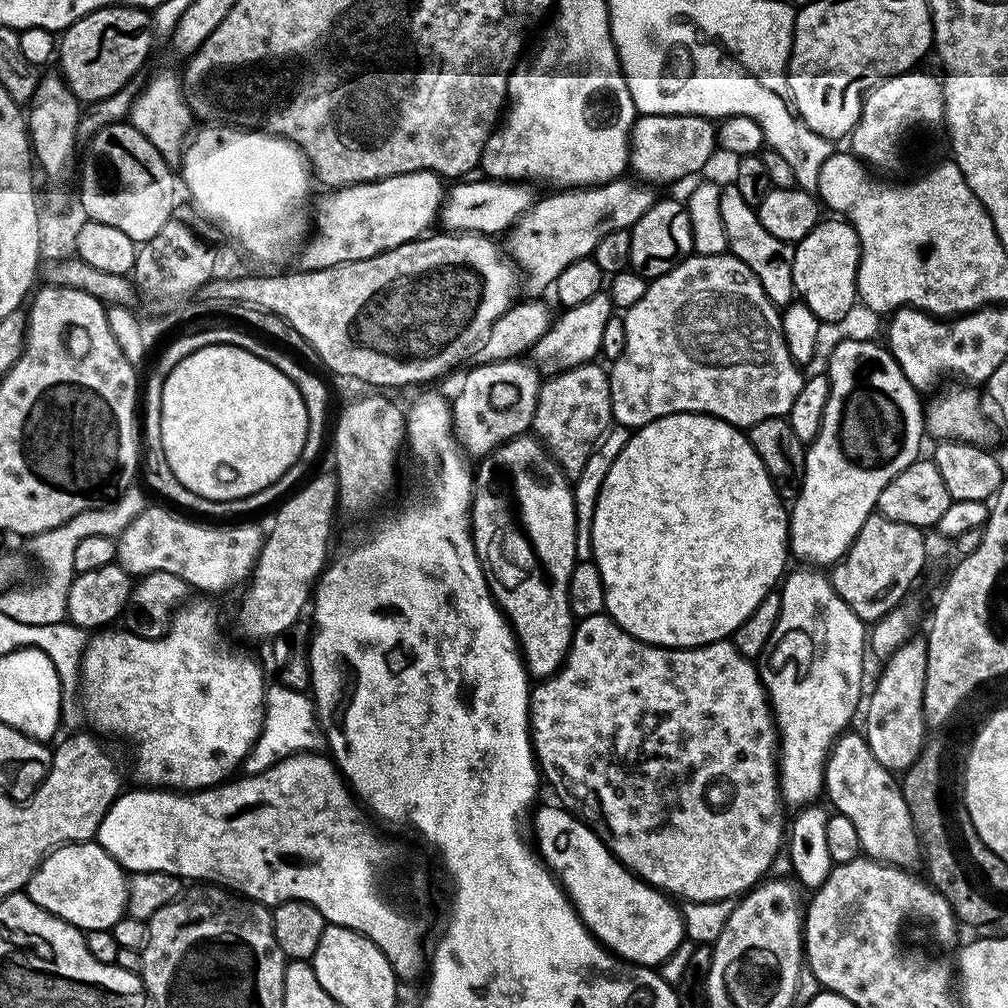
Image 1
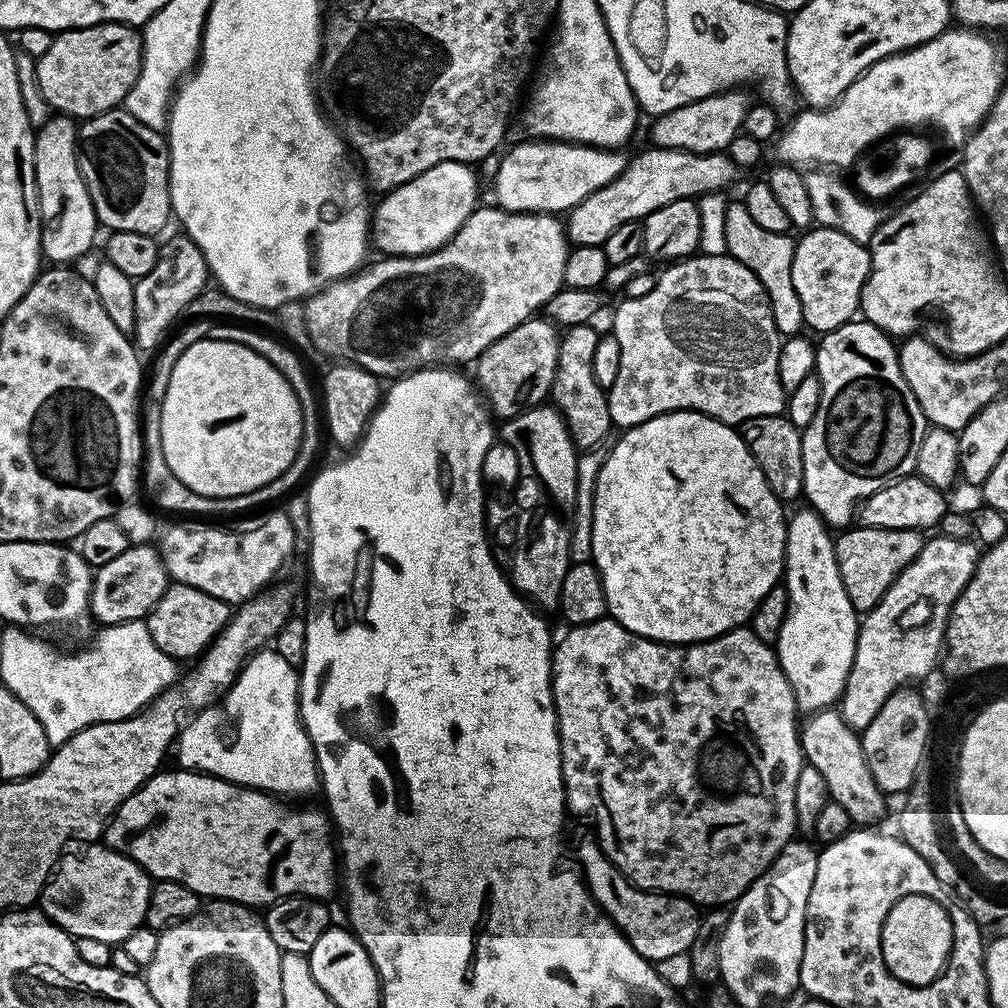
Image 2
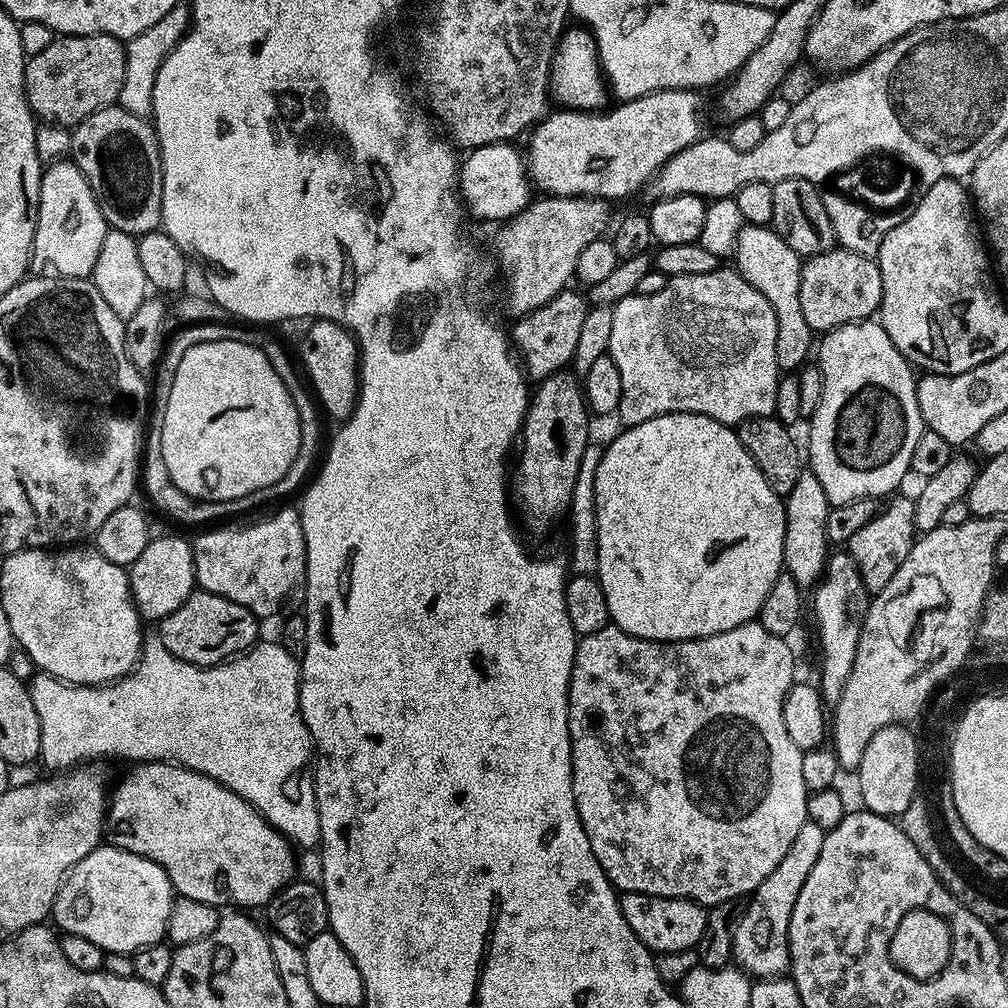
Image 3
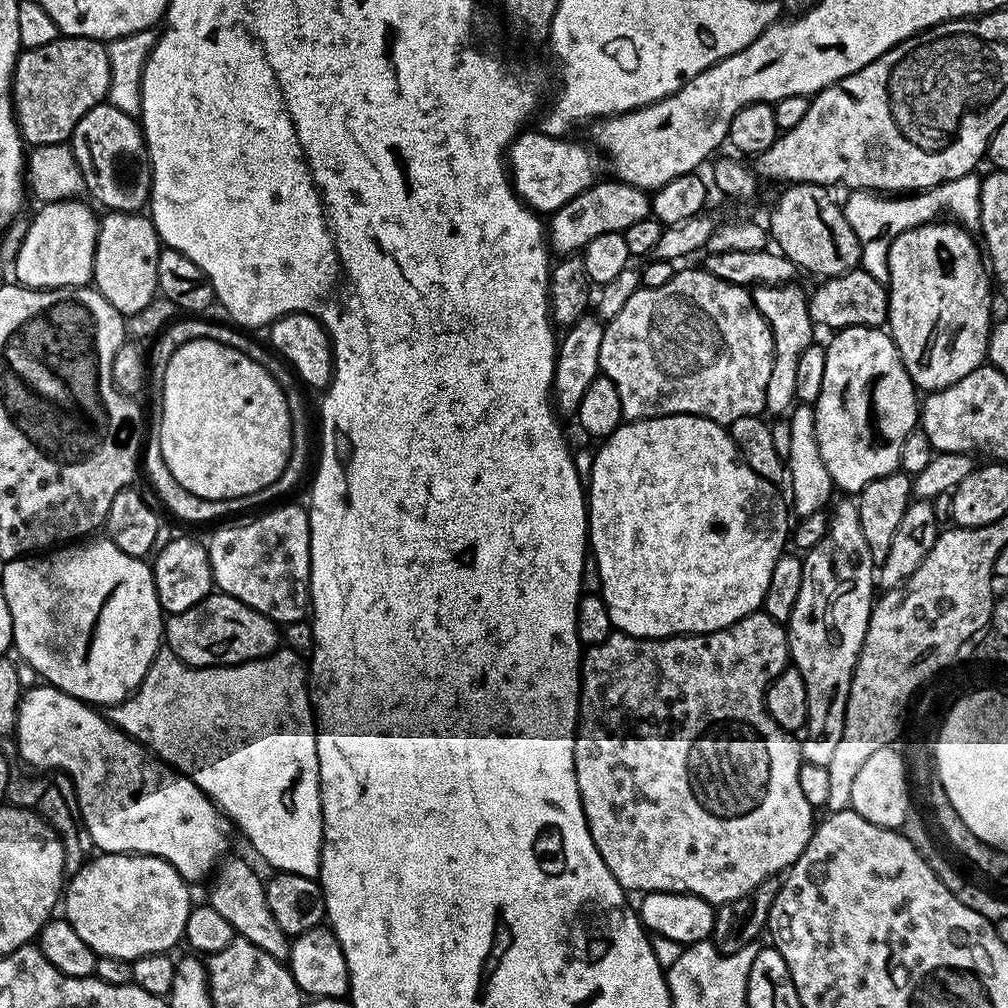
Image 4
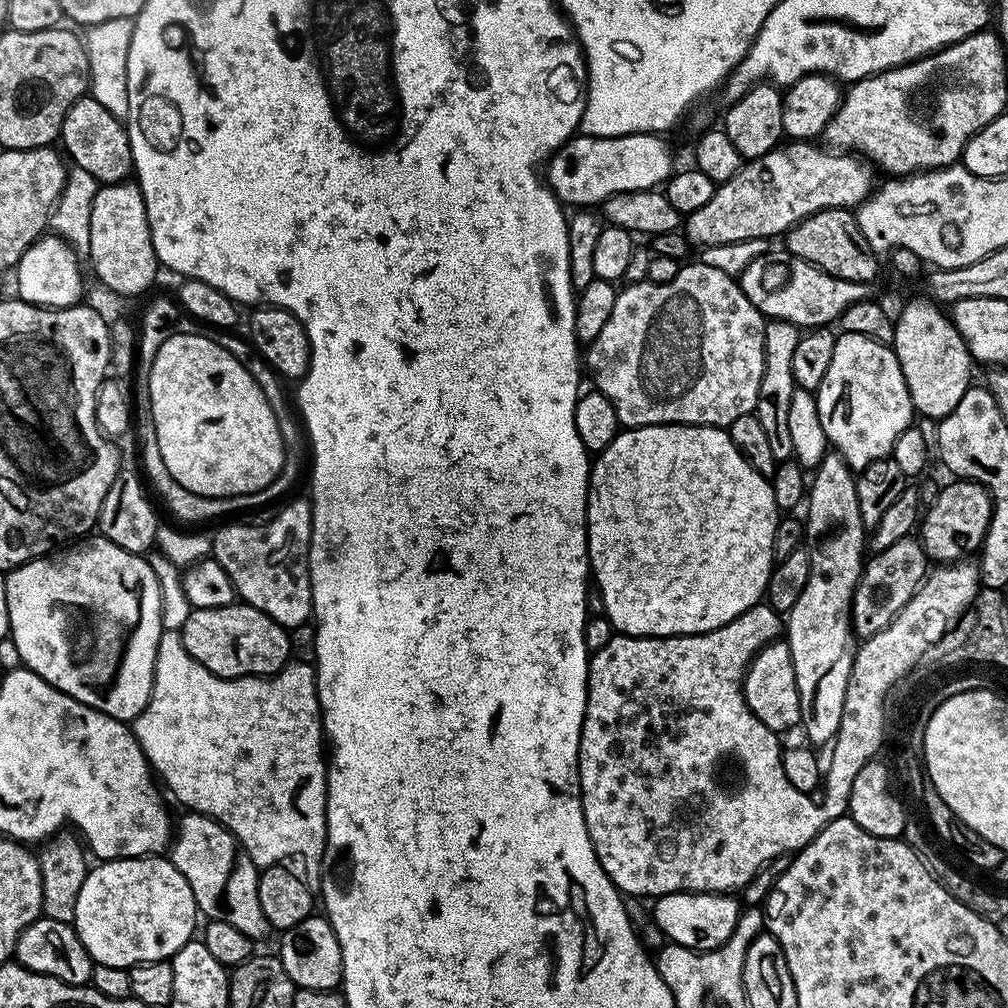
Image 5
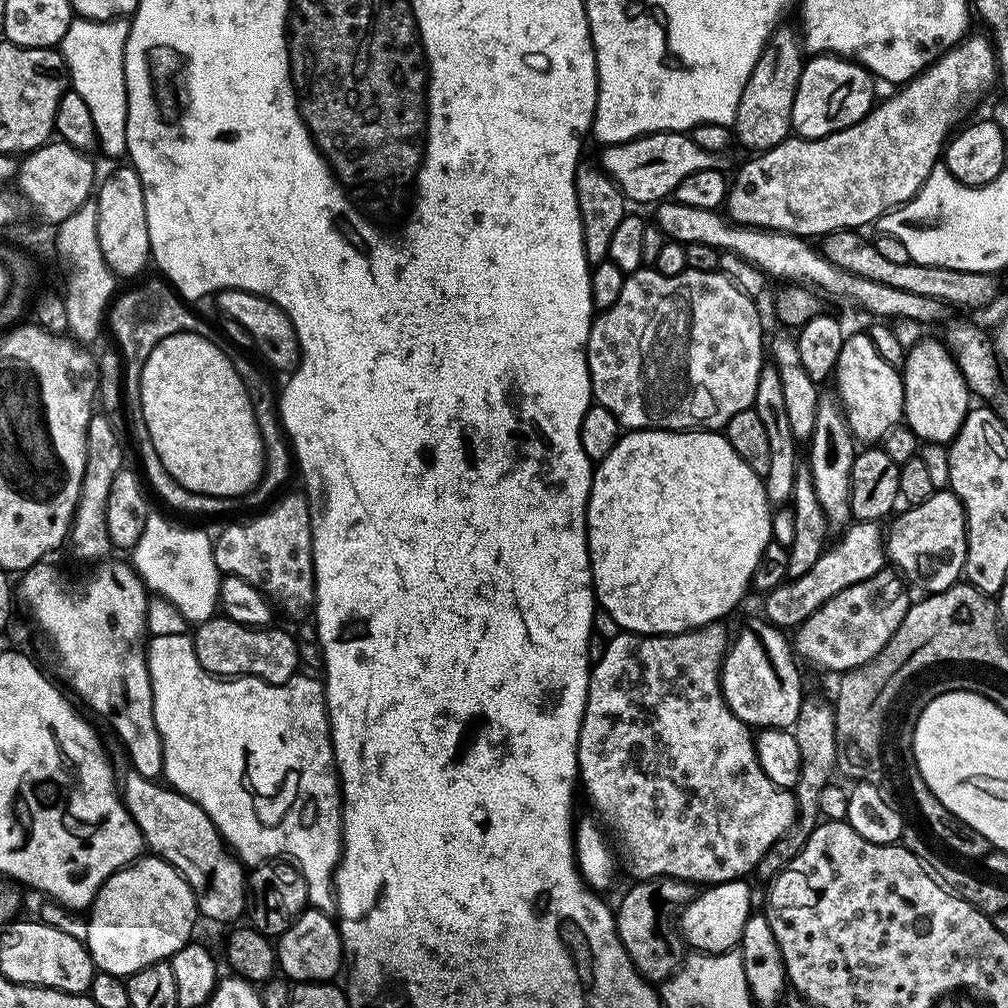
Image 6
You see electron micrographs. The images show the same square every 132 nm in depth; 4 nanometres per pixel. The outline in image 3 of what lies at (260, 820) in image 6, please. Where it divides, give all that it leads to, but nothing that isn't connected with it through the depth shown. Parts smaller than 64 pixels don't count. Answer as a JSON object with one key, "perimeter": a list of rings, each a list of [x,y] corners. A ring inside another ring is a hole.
{"perimeter":[[[152,634],[143,637],[140,659],[136,667],[127,676],[121,676],[110,684],[68,684],[57,676],[37,671],[28,684],[28,693],[34,702],[34,710],[38,710],[40,719],[40,760],[48,764],[65,760],[65,765],[76,766],[81,762],[95,761],[92,760],[95,756],[121,756],[124,760],[132,760],[131,762],[167,762],[179,764],[181,768],[192,768],[196,772],[214,778],[220,784],[225,784],[234,794],[238,794],[246,802],[254,805],[272,823],[272,827],[278,829],[297,849],[317,847],[320,844],[320,815],[316,805],[314,772],[310,767],[314,760],[314,745],[300,713],[300,665],[297,657],[286,651],[280,642],[264,643],[253,644],[247,652],[241,652],[225,660],[223,664],[213,664],[211,668],[199,668],[197,664],[182,662],[182,658],[174,658],[174,654],[166,650],[162,638],[158,634]]]}

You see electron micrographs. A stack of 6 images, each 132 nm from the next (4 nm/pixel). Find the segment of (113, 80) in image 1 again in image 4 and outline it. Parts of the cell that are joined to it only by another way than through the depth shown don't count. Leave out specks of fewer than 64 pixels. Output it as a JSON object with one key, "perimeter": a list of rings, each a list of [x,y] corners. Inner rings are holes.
{"perimeter":[[[64,36],[54,42],[46,42],[46,46],[21,51],[12,71],[12,108],[16,112],[16,125],[20,128],[25,145],[42,147],[68,144],[72,139],[74,126],[78,126],[81,118],[94,110],[94,106],[105,103],[111,91],[108,49],[99,40]]]}

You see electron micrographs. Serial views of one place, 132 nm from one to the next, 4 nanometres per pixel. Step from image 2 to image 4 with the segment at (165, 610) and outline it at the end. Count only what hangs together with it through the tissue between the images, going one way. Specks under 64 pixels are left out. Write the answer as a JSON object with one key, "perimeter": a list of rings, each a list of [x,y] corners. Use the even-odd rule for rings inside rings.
{"perimeter":[[[216,590],[202,602],[190,606],[190,610],[171,613],[164,621],[163,639],[183,664],[191,668],[215,668],[269,656],[281,647],[282,632],[266,614],[258,614],[258,610],[238,602],[238,598]]]}

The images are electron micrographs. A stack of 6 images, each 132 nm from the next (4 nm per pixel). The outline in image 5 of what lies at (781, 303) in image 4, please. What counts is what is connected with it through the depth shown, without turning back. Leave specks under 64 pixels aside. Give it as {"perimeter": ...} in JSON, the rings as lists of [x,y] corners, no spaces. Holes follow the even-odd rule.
{"perimeter":[[[768,320],[764,325],[764,373],[754,414],[758,422],[762,422],[762,430],[777,462],[793,459],[789,429],[790,398],[794,398],[798,390],[794,382],[793,359],[801,335],[801,329],[790,322]]]}

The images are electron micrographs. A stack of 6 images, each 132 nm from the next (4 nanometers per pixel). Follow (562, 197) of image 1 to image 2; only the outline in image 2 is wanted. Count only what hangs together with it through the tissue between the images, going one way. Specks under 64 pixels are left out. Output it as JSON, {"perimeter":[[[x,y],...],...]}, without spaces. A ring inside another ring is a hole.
{"perimeter":[[[648,146],[641,156],[625,165],[624,173],[614,182],[594,190],[582,203],[566,216],[566,231],[573,245],[594,244],[602,246],[622,222],[643,220],[654,210],[670,202],[702,198],[707,192],[719,193],[738,175],[738,169],[724,152],[683,152],[677,148]]]}

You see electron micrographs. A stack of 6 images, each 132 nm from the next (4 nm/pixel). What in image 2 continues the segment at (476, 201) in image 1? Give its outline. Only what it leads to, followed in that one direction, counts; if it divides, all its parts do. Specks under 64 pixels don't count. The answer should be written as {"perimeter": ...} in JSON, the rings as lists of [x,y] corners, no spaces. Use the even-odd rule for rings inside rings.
{"perimeter":[[[524,138],[500,160],[496,168],[495,203],[507,212],[547,212],[549,214],[567,214],[576,208],[594,190],[602,190],[614,178],[624,173],[625,153],[611,148],[594,148],[591,144],[572,144],[566,140],[542,140]]]}

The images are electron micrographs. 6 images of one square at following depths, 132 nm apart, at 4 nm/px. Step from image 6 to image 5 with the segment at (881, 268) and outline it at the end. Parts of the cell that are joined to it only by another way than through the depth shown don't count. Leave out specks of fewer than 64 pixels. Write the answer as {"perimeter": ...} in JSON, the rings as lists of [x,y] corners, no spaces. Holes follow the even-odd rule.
{"perimeter":[[[827,208],[802,222],[798,222],[786,233],[786,251],[791,256],[802,258],[818,266],[834,278],[868,284],[876,276],[880,264],[878,253],[866,242],[862,230],[858,230],[855,215],[847,208]]]}

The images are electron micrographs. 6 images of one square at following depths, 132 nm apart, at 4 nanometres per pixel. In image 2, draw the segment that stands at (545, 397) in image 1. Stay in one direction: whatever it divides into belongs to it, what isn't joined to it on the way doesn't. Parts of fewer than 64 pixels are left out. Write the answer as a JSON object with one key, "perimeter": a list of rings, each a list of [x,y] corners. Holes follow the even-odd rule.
{"perimeter":[[[591,323],[574,325],[561,335],[558,366],[550,393],[551,403],[556,403],[557,410],[568,423],[566,431],[571,443],[576,443],[580,450],[592,450],[600,446],[608,428],[613,427],[606,389],[598,386],[598,378],[594,378],[594,350],[598,350],[601,333],[595,332],[592,327]]]}

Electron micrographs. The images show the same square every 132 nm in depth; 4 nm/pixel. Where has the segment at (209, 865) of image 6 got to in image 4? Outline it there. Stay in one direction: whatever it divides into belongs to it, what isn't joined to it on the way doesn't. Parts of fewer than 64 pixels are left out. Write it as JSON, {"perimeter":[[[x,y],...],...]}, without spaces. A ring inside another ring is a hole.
{"perimeter":[[[228,860],[215,869],[212,884],[212,897],[210,903],[226,922],[236,931],[237,937],[254,942],[266,954],[270,954],[275,960],[287,961],[290,938],[274,922],[274,914],[270,914],[270,906],[266,906],[266,894],[264,893],[265,881],[244,860]]]}

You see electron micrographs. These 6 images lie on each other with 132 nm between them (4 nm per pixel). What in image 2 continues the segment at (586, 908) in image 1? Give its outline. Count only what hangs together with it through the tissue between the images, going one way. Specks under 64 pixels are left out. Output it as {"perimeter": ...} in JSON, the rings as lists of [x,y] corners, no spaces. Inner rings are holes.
{"perimeter":[[[599,843],[586,845],[580,852],[580,860],[584,863],[583,875],[586,877],[588,891],[644,960],[655,962],[691,949],[691,944],[696,940],[696,931],[700,928],[697,905],[682,896],[649,892],[631,884],[609,862],[608,855],[600,849]]]}

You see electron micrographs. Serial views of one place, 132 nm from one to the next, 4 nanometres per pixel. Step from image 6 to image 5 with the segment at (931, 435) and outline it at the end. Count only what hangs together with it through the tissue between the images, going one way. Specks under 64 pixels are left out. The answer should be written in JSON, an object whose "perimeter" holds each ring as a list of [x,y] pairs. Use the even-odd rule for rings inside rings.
{"perimeter":[[[923,299],[907,301],[904,304],[902,314],[894,322],[896,333],[890,347],[902,366],[902,374],[906,378],[906,386],[910,390],[913,409],[920,416],[929,416],[939,421],[946,414],[950,414],[950,410],[954,410],[954,406],[958,406],[958,402],[962,402],[962,394],[966,394],[966,390],[973,383],[974,361],[968,352],[962,334],[952,324],[951,315],[931,299]]]}

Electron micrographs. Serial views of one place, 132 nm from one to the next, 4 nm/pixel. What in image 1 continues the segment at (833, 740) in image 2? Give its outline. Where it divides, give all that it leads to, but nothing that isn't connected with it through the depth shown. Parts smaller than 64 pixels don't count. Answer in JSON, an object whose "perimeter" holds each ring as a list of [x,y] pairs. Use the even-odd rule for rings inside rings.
{"perimeter":[[[845,731],[837,737],[824,763],[827,803],[839,815],[850,818],[858,833],[860,851],[869,860],[881,860],[884,864],[911,869],[912,863],[919,861],[922,853],[901,781],[886,766],[882,766],[878,758],[874,758],[863,735],[859,731],[852,731]]]}

